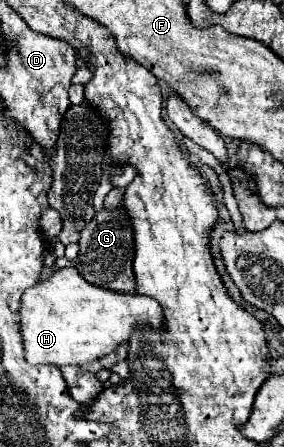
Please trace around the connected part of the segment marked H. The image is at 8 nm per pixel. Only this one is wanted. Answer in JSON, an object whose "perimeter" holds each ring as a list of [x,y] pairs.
{"perimeter":[[[73,266],[57,270],[49,280],[25,290],[21,302],[21,334],[25,344],[25,358],[29,364],[55,364],[55,366],[87,366],[101,360],[103,356],[127,344],[131,334],[141,328],[151,328],[161,332],[165,328],[165,318],[159,302],[141,294],[117,294],[115,290],[103,290],[101,286],[89,284]]]}

